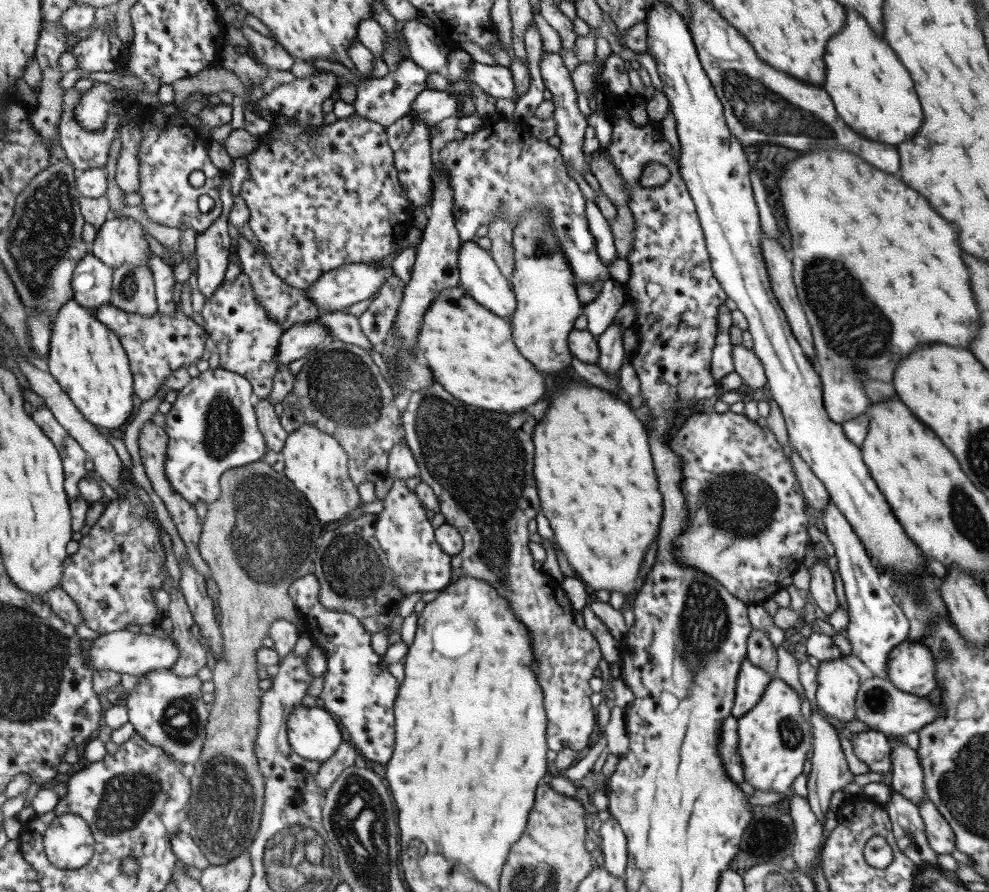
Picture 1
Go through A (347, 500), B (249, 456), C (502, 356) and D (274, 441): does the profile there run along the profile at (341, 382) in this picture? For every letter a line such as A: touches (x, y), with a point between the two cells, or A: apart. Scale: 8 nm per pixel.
A: touches (337, 440)
B: apart
C: apart
D: touches (283, 426)

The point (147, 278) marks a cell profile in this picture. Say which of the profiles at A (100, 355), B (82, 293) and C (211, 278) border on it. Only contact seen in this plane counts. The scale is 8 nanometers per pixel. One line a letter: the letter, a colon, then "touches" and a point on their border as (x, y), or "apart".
A: apart
B: touches (113, 286)
C: apart

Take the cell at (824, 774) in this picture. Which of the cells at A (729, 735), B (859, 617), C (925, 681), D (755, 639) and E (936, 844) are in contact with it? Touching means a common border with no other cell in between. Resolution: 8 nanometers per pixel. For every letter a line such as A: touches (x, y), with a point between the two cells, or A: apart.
A: apart
B: apart
C: apart
D: apart
E: apart

